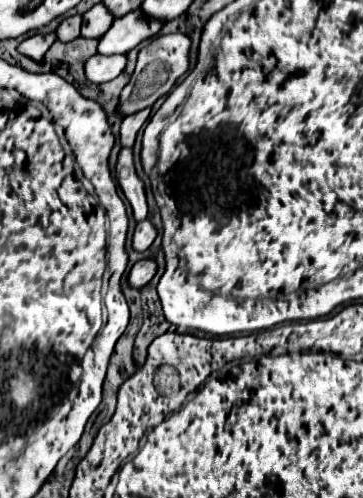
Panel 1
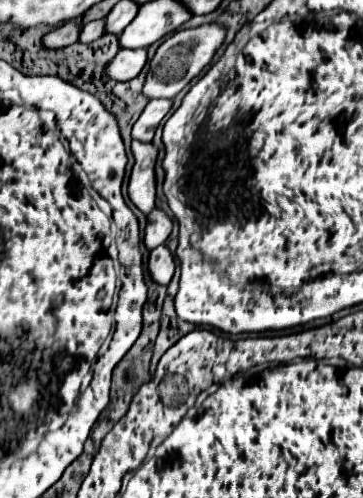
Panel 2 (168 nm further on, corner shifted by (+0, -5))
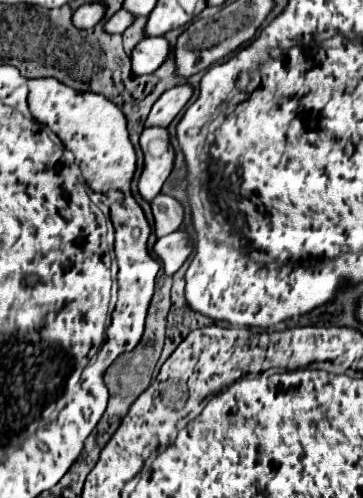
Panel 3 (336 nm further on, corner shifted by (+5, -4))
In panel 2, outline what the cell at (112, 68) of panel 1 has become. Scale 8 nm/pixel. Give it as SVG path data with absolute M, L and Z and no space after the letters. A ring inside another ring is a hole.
M121 49L107 65L107 75L115 81L131 81L147 63L147 49Z

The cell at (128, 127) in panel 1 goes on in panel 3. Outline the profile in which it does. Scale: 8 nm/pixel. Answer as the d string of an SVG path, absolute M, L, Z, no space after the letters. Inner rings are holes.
M174 86L170 90L166 90L152 106L146 122L144 122L144 128L152 128L152 126L162 126L166 128L172 118L186 106L188 98L192 96L192 88L190 86Z

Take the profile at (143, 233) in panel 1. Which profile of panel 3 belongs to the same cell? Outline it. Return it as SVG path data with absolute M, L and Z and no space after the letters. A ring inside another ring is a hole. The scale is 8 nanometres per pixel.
M158 194L152 200L152 214L154 214L154 234L156 238L162 238L178 230L178 226L182 224L184 208L174 198Z

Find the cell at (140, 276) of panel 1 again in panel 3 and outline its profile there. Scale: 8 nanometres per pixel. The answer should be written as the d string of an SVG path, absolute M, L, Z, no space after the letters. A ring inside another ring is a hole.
M172 232L164 238L158 238L154 244L154 254L162 260L162 268L166 276L172 276L184 264L190 252L192 248L184 232Z

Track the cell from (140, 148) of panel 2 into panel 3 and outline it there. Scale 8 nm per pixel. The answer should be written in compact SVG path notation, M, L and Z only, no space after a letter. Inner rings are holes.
M146 128L140 134L140 148L144 154L144 170L138 178L138 192L150 202L172 172L174 150L168 142L166 128Z

